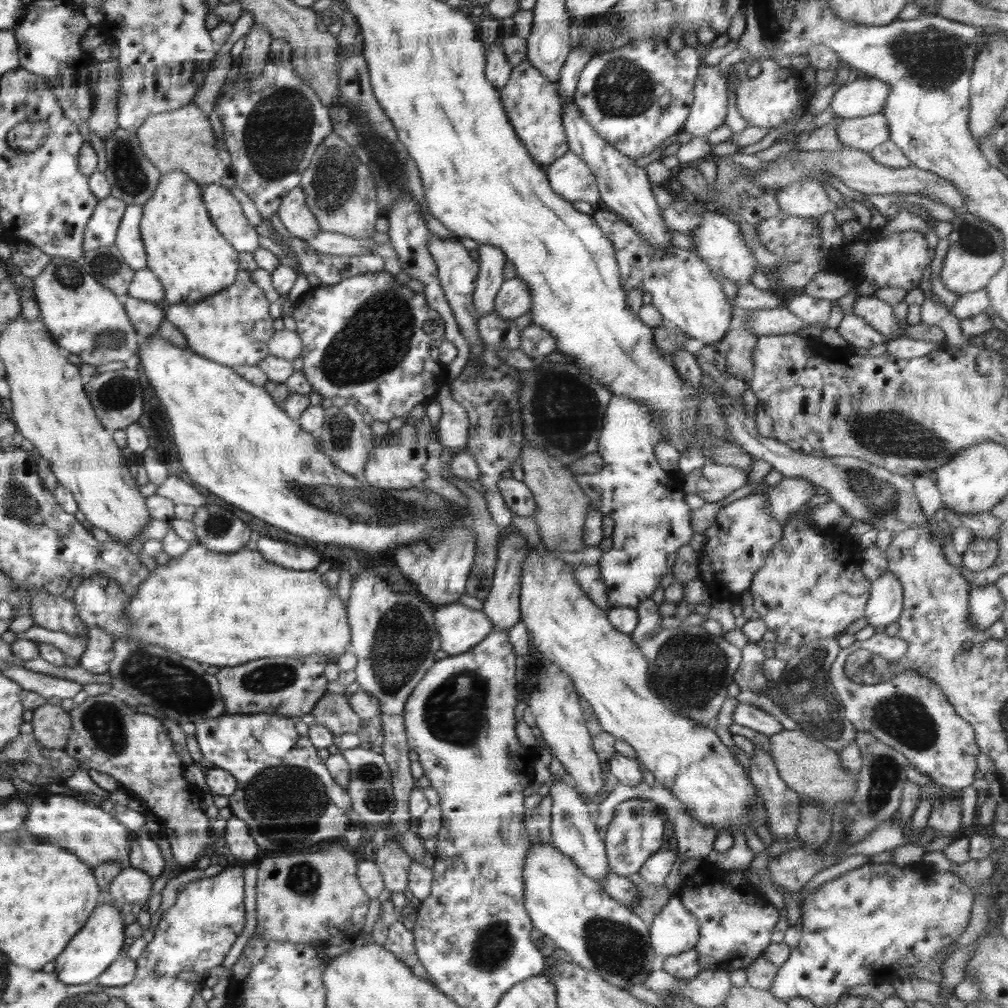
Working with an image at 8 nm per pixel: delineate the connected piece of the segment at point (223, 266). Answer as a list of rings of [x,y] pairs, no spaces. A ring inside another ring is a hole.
[[[176,169],[161,175],[154,195],[143,206],[143,244],[147,251],[147,267],[162,283],[164,299],[169,304],[198,301],[224,290],[234,283],[238,272],[239,252],[222,236],[208,216],[208,209],[202,196],[202,185],[190,179],[184,171]]]

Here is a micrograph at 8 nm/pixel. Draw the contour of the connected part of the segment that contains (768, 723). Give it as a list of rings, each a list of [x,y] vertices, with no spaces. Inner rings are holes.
[[[746,702],[738,703],[734,708],[734,713],[732,713],[732,720],[734,724],[747,726],[768,737],[784,729],[776,718],[773,718],[768,712],[764,712],[762,708],[758,708],[758,706],[754,706],[750,702],[748,704]]]

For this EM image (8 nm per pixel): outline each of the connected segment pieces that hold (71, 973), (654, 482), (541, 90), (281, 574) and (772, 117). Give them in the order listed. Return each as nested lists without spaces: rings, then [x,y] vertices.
[[[112,900],[100,901],[86,926],[76,934],[67,949],[58,957],[53,972],[64,984],[77,985],[97,980],[108,967],[115,963],[124,946],[124,922]]]
[[[612,397],[607,410],[605,411],[602,432],[600,433],[600,440],[597,450],[597,453],[600,454],[605,462],[604,466],[597,474],[576,477],[576,483],[580,486],[582,492],[588,496],[588,500],[590,500],[589,508],[596,510],[596,512],[600,512],[602,519],[612,518],[612,522],[614,522],[613,535],[611,536],[613,546],[607,552],[602,552],[598,564],[600,567],[600,576],[602,577],[604,586],[606,588],[608,604],[610,604],[612,607],[632,607],[635,609],[640,602],[652,596],[654,590],[656,590],[656,588],[659,586],[660,580],[662,580],[663,576],[669,572],[673,572],[674,561],[676,561],[676,551],[678,551],[678,548],[689,544],[694,534],[694,530],[692,530],[692,522],[690,522],[690,513],[692,513],[692,509],[688,506],[685,500],[686,494],[683,493],[678,476],[671,475],[662,470],[660,464],[658,464],[658,460],[656,460],[656,456],[654,456],[654,446],[656,446],[656,444],[662,440],[664,442],[664,438],[662,438],[662,428],[660,428],[660,426],[656,426],[656,422],[651,420],[649,411],[645,405],[629,400],[627,397]]]
[[[528,59],[513,67],[510,78],[499,90],[499,95],[515,135],[524,143],[536,163],[543,167],[548,166],[569,150],[562,124],[558,86],[549,81],[540,69],[534,68]]]
[[[200,543],[166,565],[157,565],[147,582],[127,600],[127,620],[131,622],[128,640],[142,646],[160,646],[182,658],[200,664],[229,667],[264,656],[322,654],[329,659],[350,650],[351,634],[347,610],[337,590],[328,590],[322,574],[315,570],[292,570],[271,563],[258,551],[246,546],[233,553],[208,550]]]
[[[760,57],[762,71],[756,77],[746,75],[747,65],[734,64],[733,77],[728,79],[728,88],[734,87],[736,94],[736,108],[745,118],[747,126],[760,128],[784,127],[788,120],[792,120],[798,112],[803,113],[808,101],[802,102],[799,93],[798,79],[795,72],[788,72],[774,59]]]

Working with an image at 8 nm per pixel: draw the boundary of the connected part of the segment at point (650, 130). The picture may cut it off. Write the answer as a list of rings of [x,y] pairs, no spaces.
[[[657,39],[628,43],[624,47],[600,52],[580,72],[574,94],[575,104],[598,136],[612,144],[618,152],[632,160],[648,156],[658,150],[663,141],[684,130],[683,126],[695,97],[694,83],[702,59],[701,47],[694,48],[685,44],[680,50],[671,50],[666,41]]]

